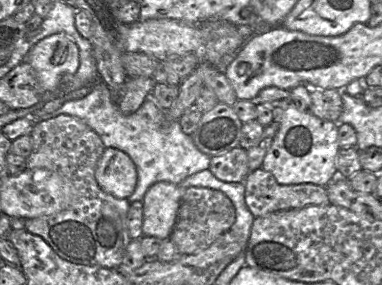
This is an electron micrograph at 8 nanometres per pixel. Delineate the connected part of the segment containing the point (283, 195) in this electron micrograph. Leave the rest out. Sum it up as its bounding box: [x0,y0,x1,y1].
[245,168,329,217]

